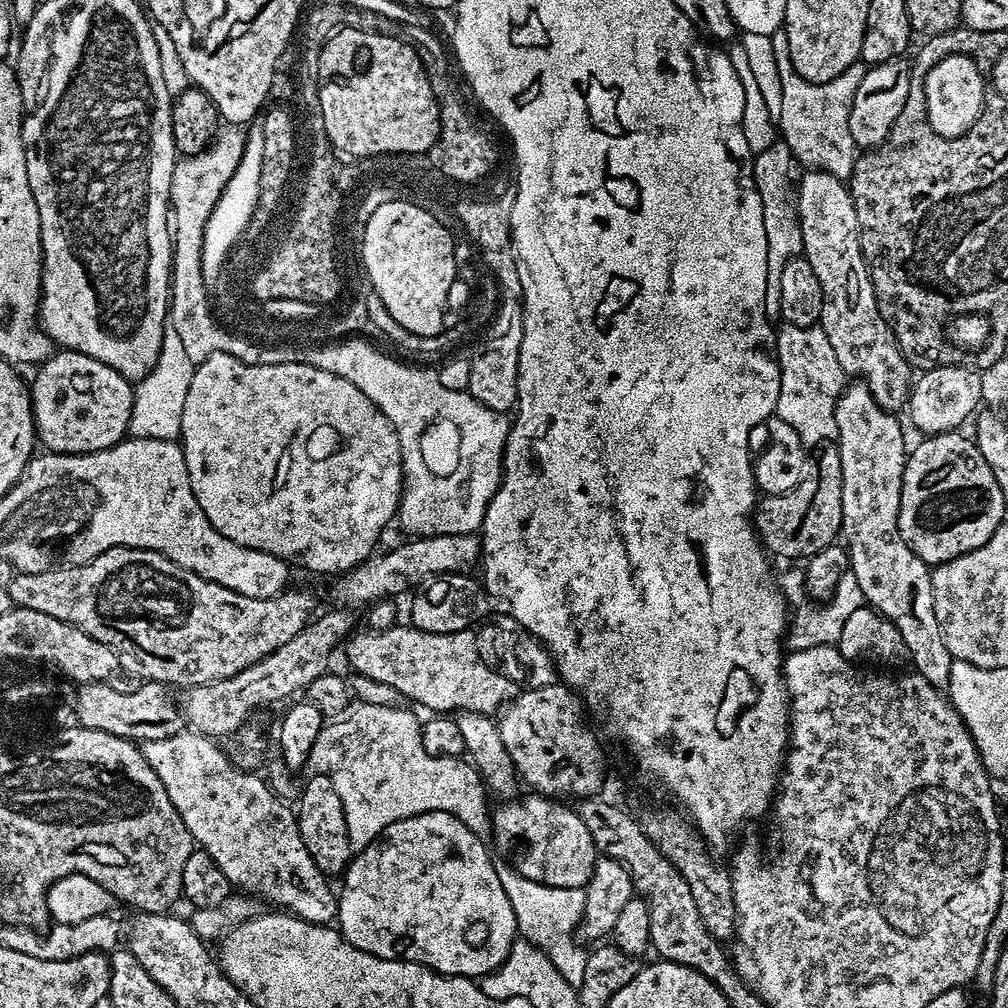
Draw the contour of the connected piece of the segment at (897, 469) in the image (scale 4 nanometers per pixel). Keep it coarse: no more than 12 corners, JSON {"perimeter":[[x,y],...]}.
{"perimeter":[[863,382],[836,400],[842,533],[867,607],[947,689],[930,565],[898,526],[904,432]]}

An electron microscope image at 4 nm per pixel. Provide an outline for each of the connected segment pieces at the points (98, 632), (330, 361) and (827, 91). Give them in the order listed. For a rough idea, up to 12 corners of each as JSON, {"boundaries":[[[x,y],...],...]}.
{"boundaries":[[[154,550],[15,573],[8,599],[141,682],[213,684],[286,646],[308,592],[246,598]],[[372,342],[302,360],[394,426],[409,537],[479,533],[507,415]],[[783,31],[779,135],[795,163],[847,181],[858,149],[850,106],[865,69],[808,82]]]}

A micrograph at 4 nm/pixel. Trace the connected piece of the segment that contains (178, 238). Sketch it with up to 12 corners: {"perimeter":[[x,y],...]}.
{"perimeter":[[217,131],[170,178],[170,326],[190,362],[230,354],[294,364],[220,332],[204,299],[203,234],[242,162],[245,133]]}

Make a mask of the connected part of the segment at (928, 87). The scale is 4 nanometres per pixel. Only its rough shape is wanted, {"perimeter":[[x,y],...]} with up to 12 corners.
{"perimeter":[[952,55],[924,78],[927,118],[960,137],[984,109],[977,62]]}

